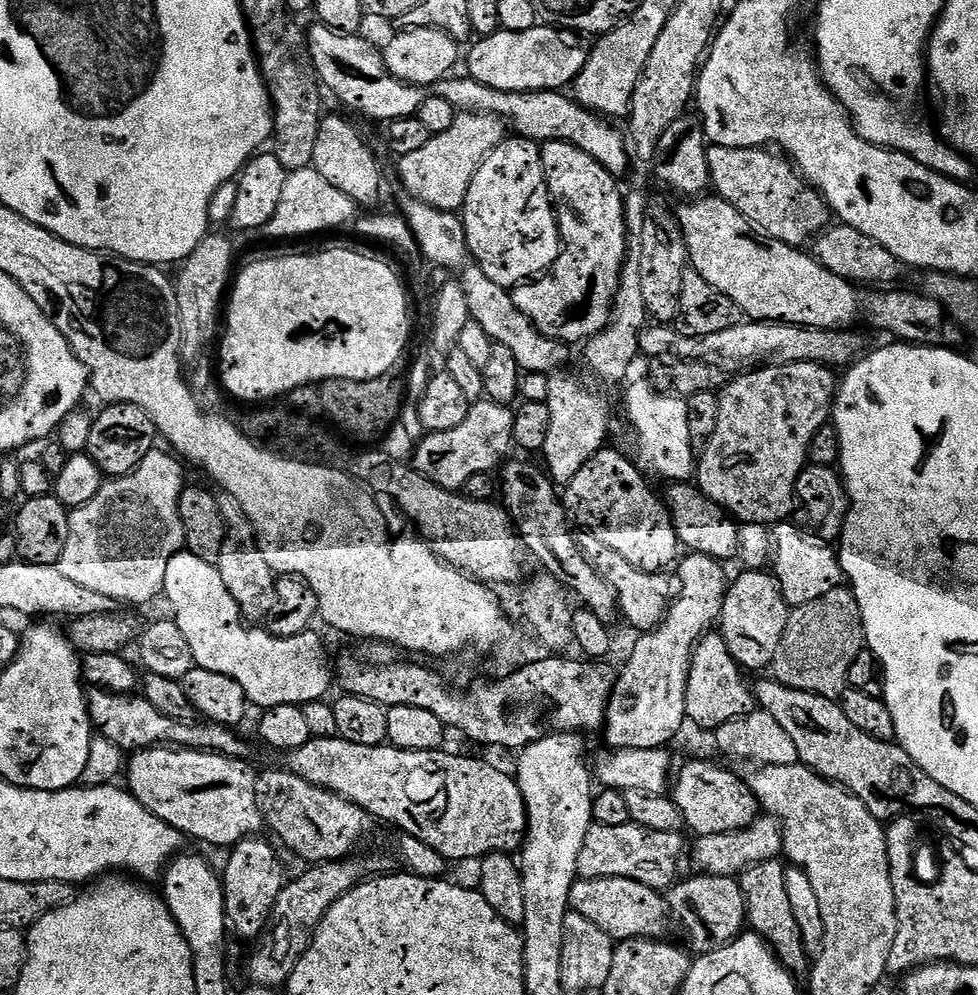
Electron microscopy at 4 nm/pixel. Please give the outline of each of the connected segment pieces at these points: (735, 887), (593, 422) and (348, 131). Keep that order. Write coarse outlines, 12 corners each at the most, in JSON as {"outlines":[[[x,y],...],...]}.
{"outlines":[[[692,874],[666,892],[674,928],[729,944],[748,906],[737,877]],[[550,379],[549,471],[566,486],[605,447],[608,404]],[[325,115],[311,167],[357,206],[380,196],[380,164],[348,120]]]}

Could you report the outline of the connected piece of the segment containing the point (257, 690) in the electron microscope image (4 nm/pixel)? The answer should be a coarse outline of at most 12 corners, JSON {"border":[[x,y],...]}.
{"border":[[187,550],[164,592],[197,667],[251,705],[323,701],[316,630],[288,639],[243,621],[217,565]]}

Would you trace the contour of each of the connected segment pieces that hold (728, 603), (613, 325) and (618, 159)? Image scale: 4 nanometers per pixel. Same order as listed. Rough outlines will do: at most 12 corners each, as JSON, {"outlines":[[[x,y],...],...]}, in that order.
{"outlines":[[[767,571],[727,585],[718,632],[741,669],[767,669],[790,609]],[[640,258],[620,272],[612,319],[583,345],[608,384],[629,379],[648,319]],[[439,80],[457,113],[497,116],[517,137],[564,140],[608,172],[630,165],[625,137],[560,90],[499,92]]]}

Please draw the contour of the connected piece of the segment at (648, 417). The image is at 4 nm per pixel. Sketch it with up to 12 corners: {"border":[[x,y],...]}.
{"border":[[647,379],[627,385],[639,463],[664,482],[691,481],[690,430],[677,397]]}

